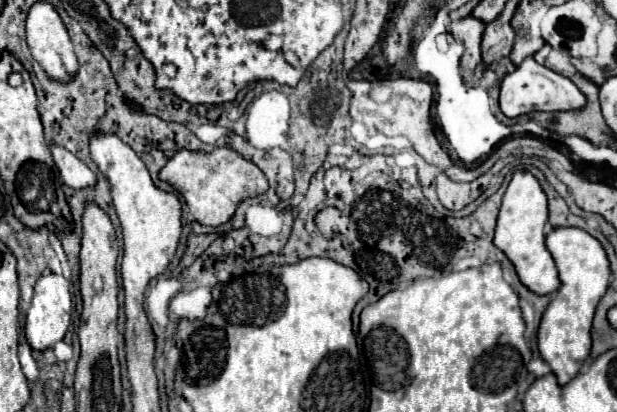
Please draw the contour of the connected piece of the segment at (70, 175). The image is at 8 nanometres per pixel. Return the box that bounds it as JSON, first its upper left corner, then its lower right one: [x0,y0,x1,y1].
[49,144,95,188]

